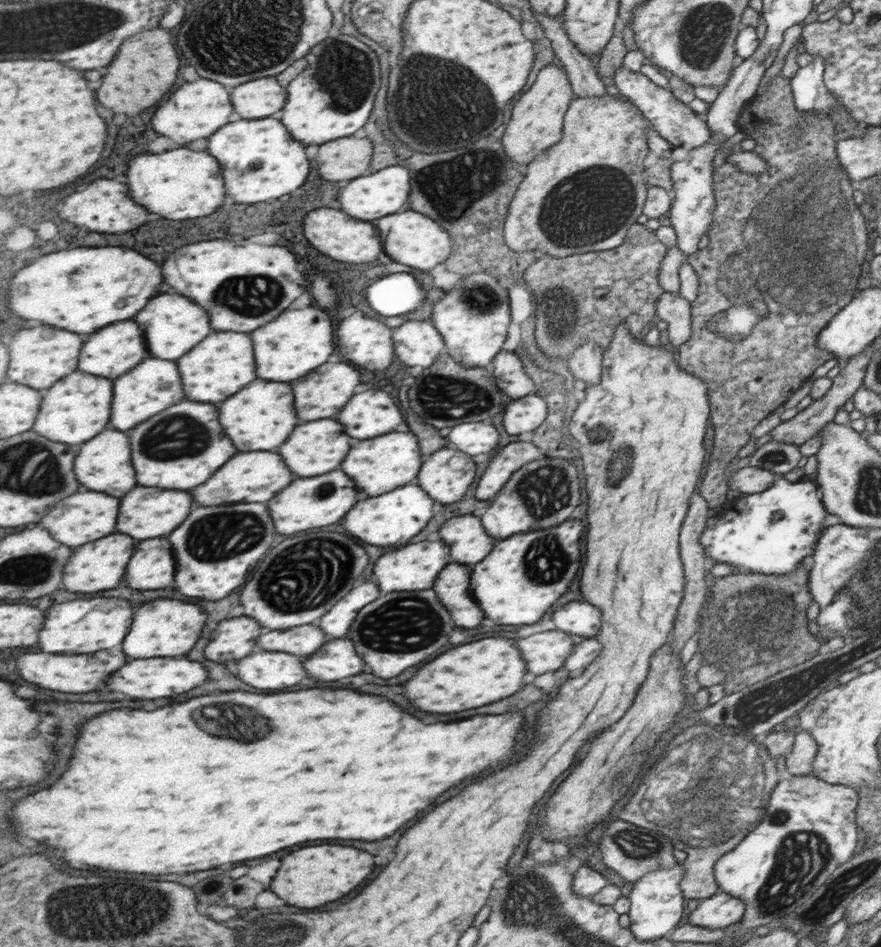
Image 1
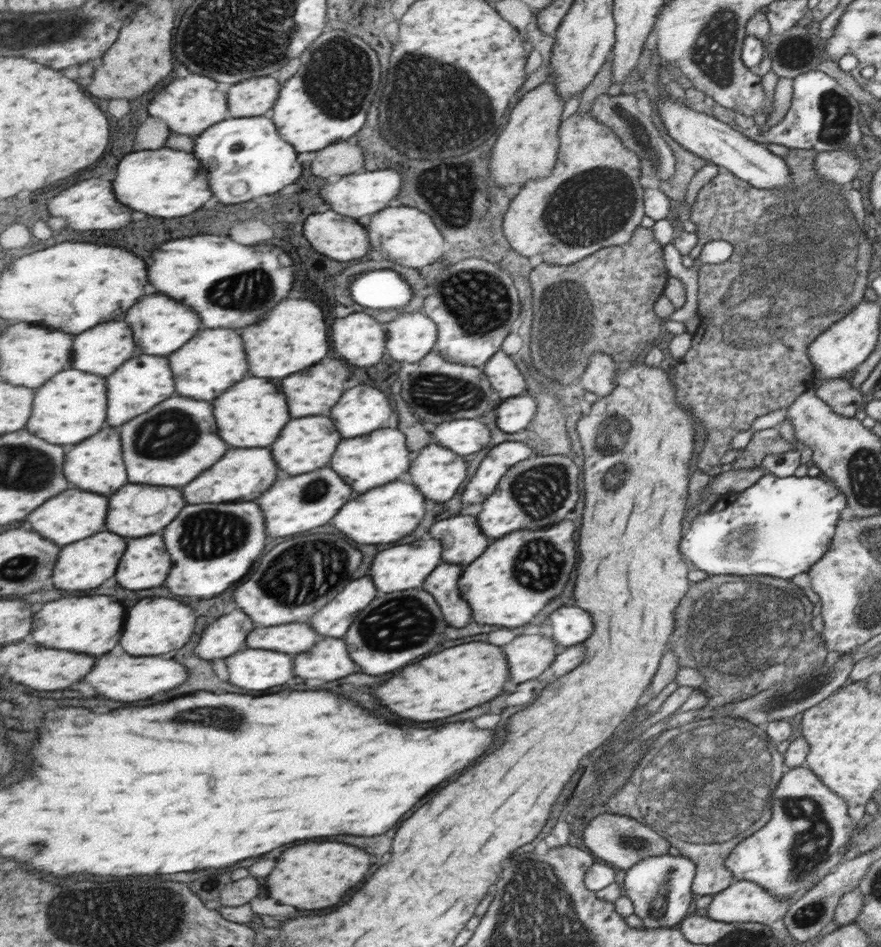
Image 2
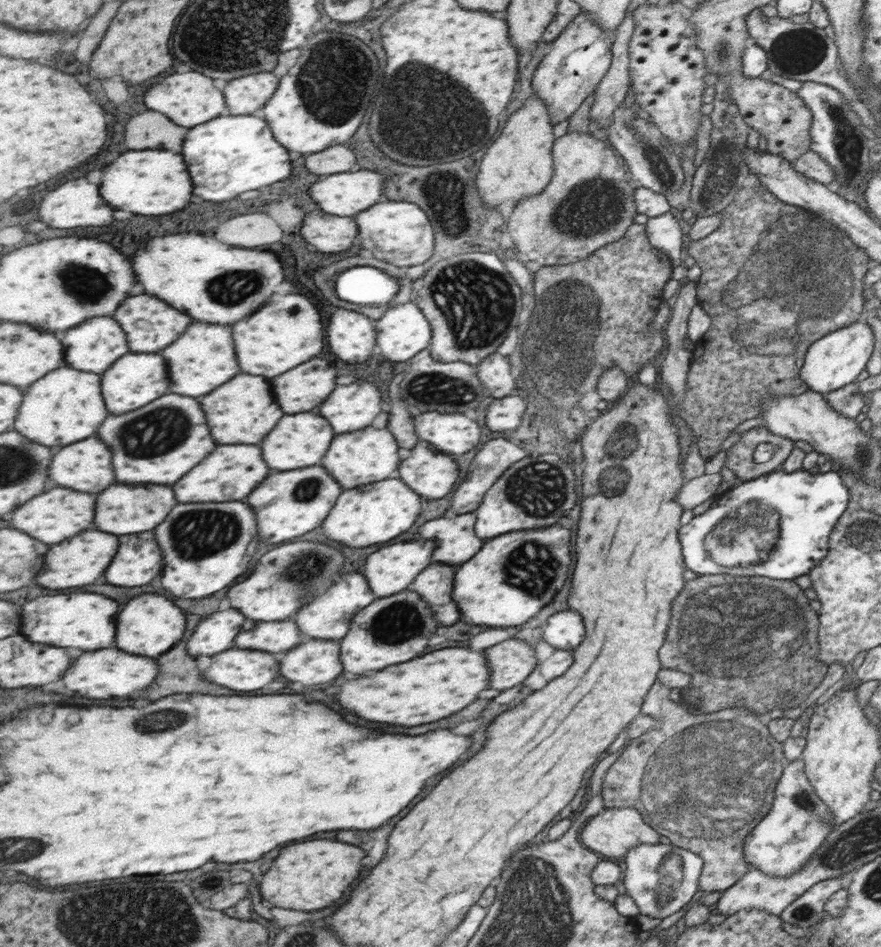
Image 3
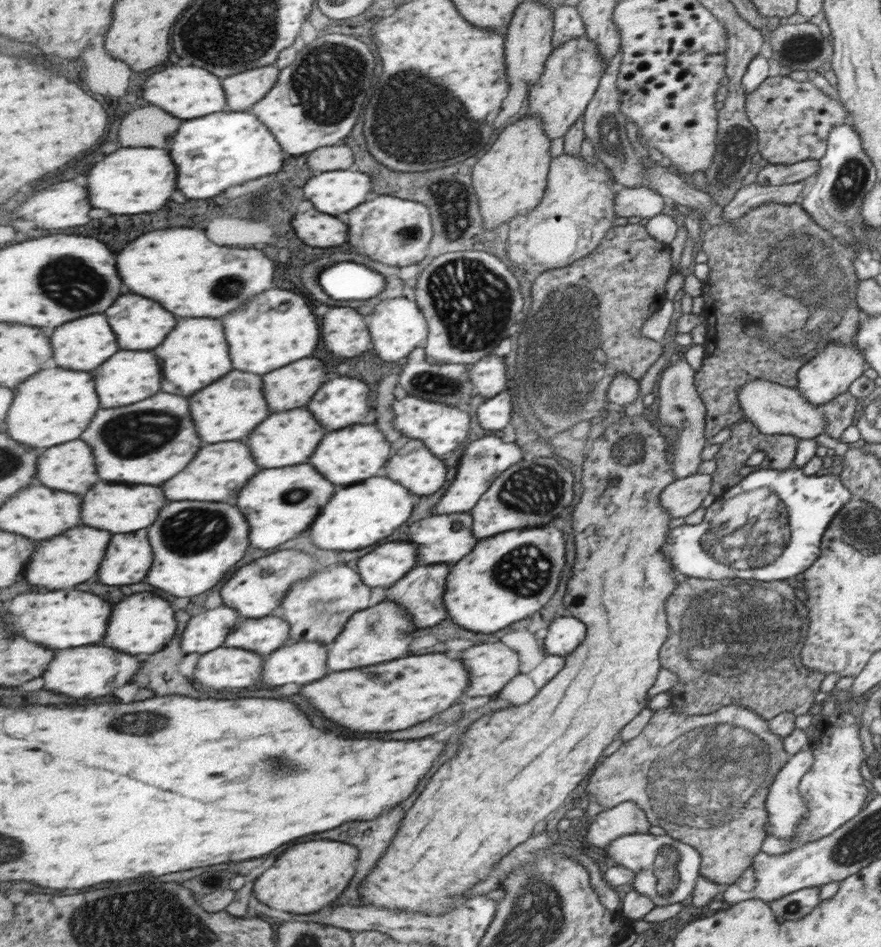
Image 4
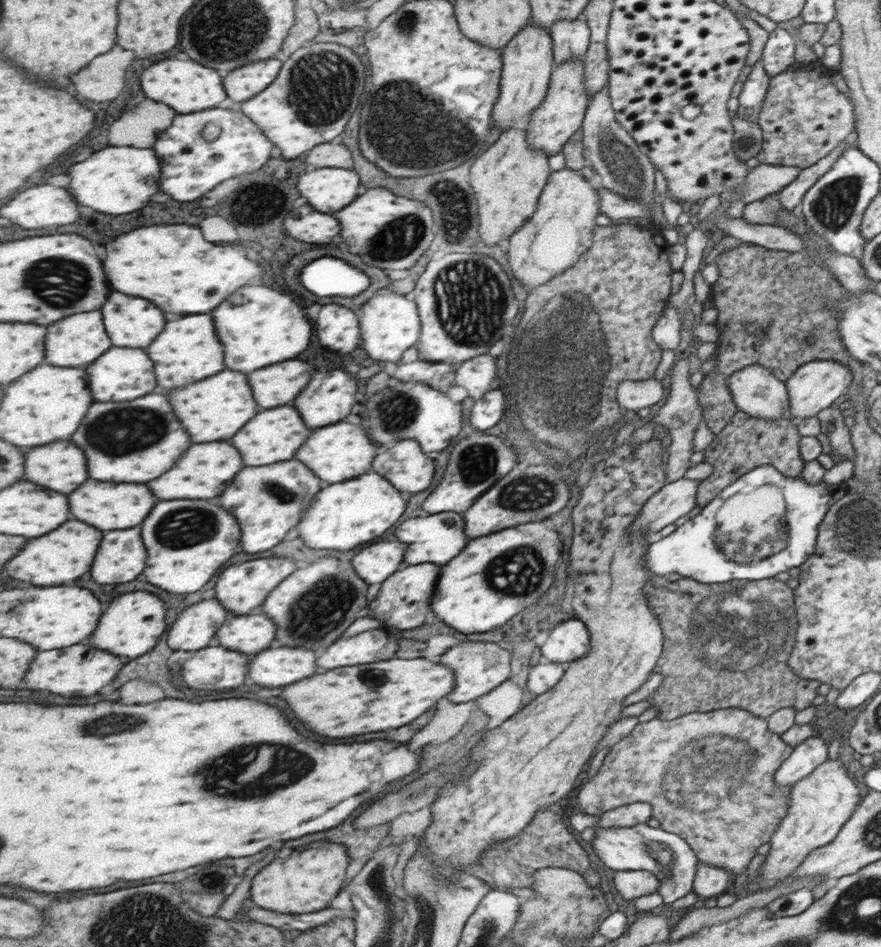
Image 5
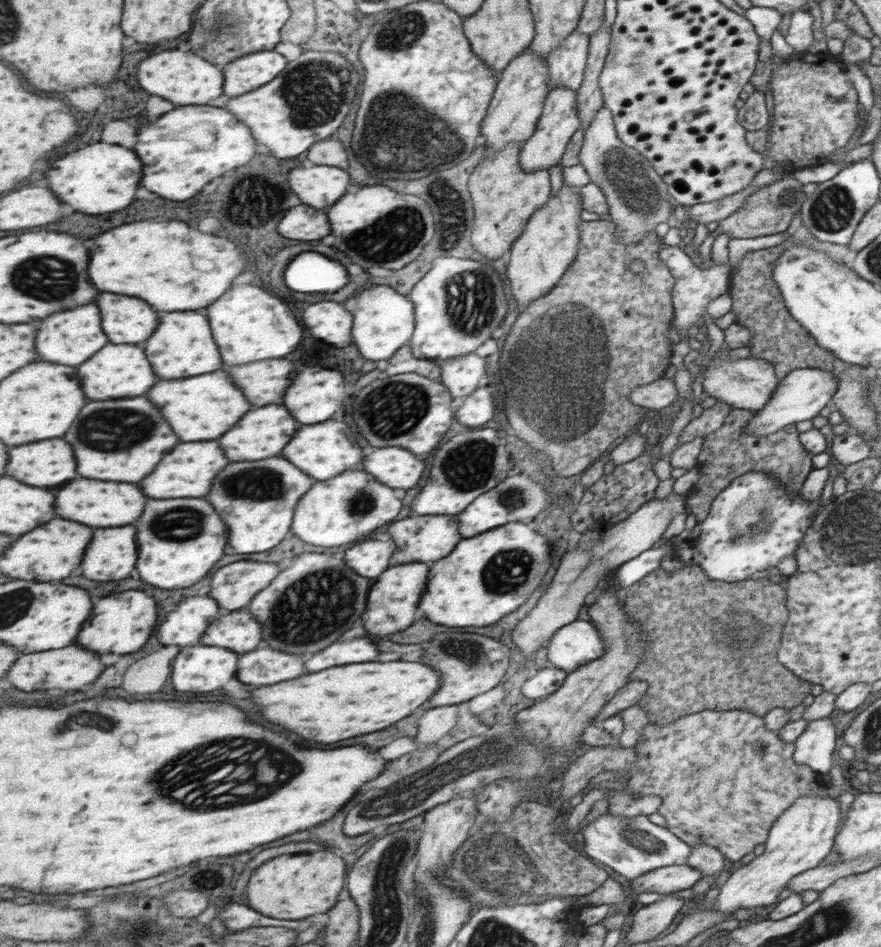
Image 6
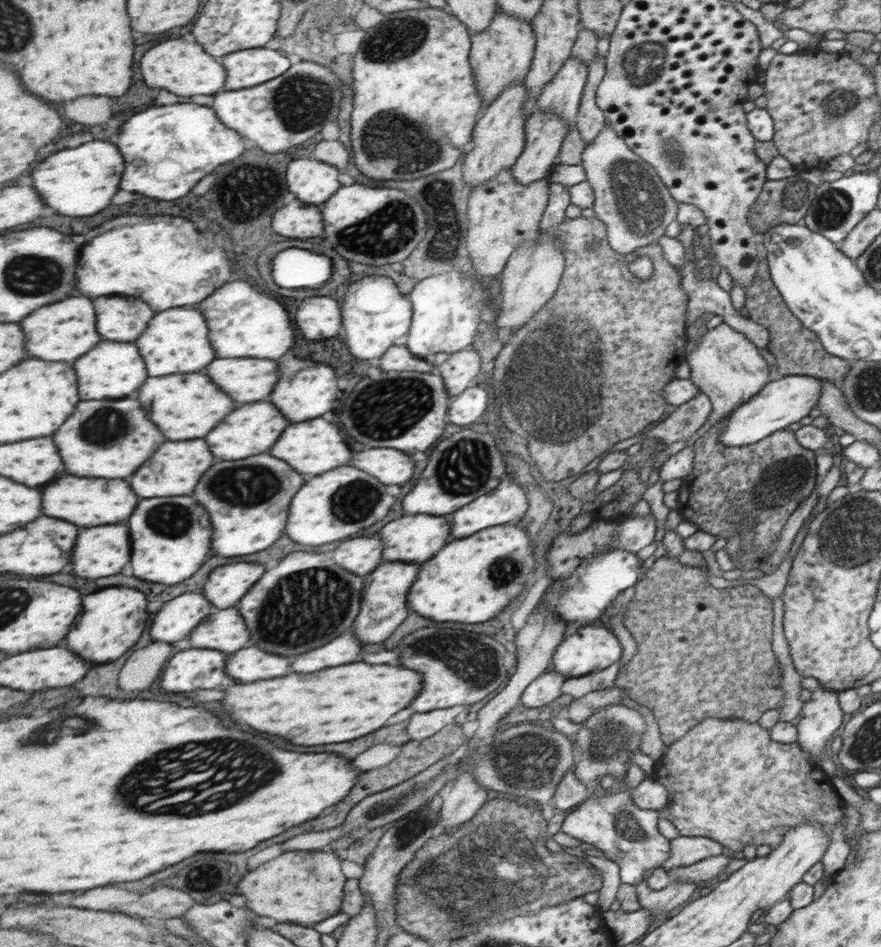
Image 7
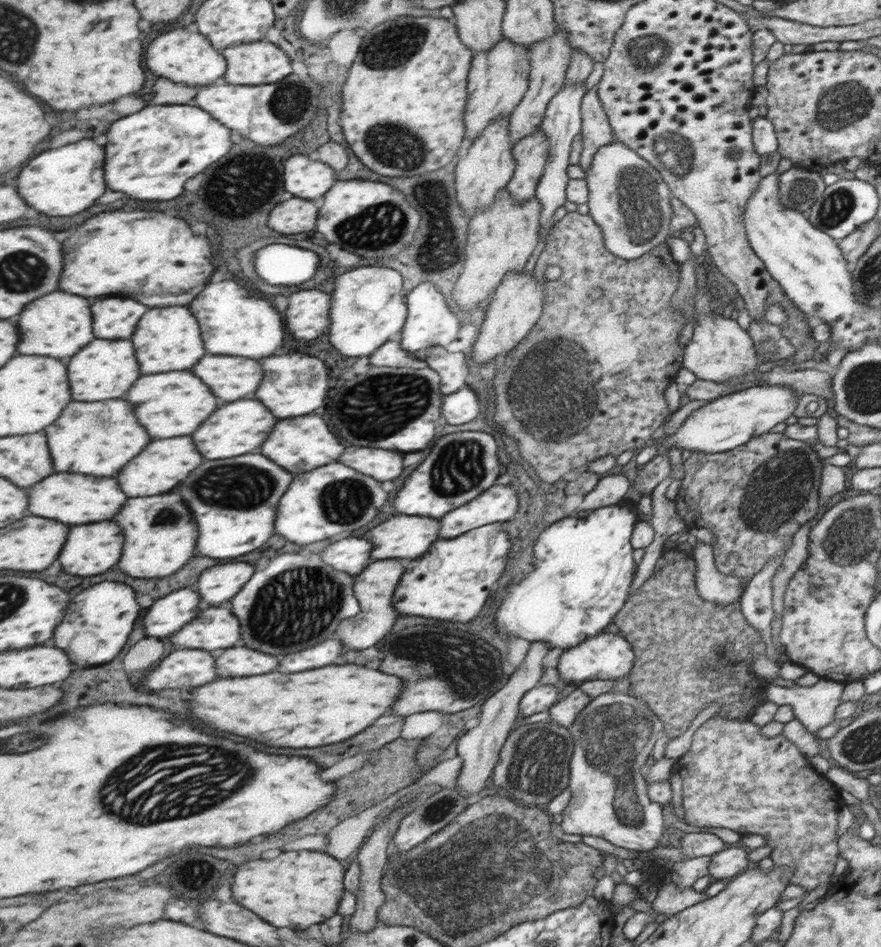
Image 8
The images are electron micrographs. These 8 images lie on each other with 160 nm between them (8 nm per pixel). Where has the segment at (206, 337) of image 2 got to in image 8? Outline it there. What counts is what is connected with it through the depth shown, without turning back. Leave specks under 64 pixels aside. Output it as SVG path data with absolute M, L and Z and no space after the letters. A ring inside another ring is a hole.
M171 306L171 308L155 308L145 314L137 334L133 336L137 346L137 358L141 362L143 374L159 374L173 370L189 370L205 356L205 342L201 338L201 328L197 318L187 306Z

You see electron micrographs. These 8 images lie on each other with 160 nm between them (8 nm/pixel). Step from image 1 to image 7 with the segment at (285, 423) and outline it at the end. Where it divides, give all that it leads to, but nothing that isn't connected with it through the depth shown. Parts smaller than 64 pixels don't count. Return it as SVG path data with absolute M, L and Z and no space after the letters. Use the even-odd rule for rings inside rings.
M173 374L165 378L149 378L139 396L153 422L169 440L205 438L235 410L235 400L229 398L229 394L225 394L205 374Z

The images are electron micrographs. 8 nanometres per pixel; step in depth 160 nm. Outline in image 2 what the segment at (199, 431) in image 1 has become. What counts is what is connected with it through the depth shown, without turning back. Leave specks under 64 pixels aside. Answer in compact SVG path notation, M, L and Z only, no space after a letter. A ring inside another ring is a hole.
M175 396L151 412L127 422L121 428L125 462L129 466L129 482L155 484L155 486L187 486L213 464L217 464L229 450L229 446L217 434L211 402ZM187 442L191 448L185 448Z

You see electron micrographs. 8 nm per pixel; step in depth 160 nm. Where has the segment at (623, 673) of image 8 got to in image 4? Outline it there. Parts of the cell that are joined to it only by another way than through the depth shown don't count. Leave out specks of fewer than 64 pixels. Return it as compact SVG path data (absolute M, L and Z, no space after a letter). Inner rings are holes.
M577 618L551 620L544 640L544 648L551 655L570 656L586 639L587 626Z

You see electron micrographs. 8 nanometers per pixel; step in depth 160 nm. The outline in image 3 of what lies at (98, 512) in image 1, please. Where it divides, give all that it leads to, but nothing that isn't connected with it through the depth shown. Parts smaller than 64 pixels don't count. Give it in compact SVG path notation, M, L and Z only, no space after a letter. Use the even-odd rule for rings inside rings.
M53 488L33 498L29 504L17 508L11 522L13 522L13 528L25 530L27 534L33 534L33 538L39 538L45 544L59 544L91 528L91 516L95 518L95 506L97 506L95 494L91 496L91 494L77 492L77 490Z

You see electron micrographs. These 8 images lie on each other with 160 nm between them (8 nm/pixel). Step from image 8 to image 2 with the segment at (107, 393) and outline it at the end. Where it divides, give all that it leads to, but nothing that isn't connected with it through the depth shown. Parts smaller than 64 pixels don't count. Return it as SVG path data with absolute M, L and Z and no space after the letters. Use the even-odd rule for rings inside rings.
M137 356L125 362L117 374L109 378L109 424L111 426L123 426L125 422L153 410L163 400L171 398L175 394L175 380L173 370L167 358L159 356Z

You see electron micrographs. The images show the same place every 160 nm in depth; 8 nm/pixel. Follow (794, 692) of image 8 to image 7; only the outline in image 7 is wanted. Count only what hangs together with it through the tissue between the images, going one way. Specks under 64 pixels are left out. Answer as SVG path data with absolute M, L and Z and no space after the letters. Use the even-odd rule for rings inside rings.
M819 689L811 692L809 701L803 701L800 720L796 724L796 742L803 752L812 756L815 764L821 760L821 750L831 734L838 732L844 712L837 702L837 691Z

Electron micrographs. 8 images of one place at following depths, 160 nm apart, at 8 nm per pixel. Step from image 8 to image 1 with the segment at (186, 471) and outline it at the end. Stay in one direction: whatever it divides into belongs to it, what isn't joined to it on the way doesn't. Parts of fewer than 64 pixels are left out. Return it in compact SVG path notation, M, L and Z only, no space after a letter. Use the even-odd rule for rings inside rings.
M247 452L247 454L237 454L233 460L229 460L209 482L193 490L193 496L201 506L221 506L227 502L243 502L243 500L245 502L269 502L279 492L283 492L289 484L293 484L293 480L295 480L293 472L287 468L281 454Z

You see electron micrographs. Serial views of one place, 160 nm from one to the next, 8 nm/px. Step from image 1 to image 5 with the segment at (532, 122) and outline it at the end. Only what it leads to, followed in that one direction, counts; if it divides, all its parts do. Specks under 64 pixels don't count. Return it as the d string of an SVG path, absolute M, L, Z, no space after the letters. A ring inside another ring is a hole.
M513 128L509 132L501 133L497 142L490 146L480 156L471 167L470 181L475 192L480 214L481 214L481 238L495 246L503 238L511 238L522 226L536 213L540 204L541 196L548 184L549 177L552 176L552 166L550 156L545 151L537 150L528 143L527 130Z

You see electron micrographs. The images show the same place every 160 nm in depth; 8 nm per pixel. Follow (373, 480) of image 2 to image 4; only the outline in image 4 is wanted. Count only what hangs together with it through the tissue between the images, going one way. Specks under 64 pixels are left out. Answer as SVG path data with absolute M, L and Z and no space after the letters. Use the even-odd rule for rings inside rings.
M357 424L345 430L327 432L321 448L317 448L317 454L313 454L313 466L317 466L317 470L321 470L321 474L325 474L325 478L329 478L333 484L347 486L377 476L379 470L389 462L389 458L391 444L387 442L385 434L377 426Z

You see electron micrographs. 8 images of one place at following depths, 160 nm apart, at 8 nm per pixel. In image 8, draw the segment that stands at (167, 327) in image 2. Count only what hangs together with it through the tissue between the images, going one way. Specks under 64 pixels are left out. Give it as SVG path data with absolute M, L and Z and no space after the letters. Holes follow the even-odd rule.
M109 298L93 304L97 338L131 338L149 308L131 298Z

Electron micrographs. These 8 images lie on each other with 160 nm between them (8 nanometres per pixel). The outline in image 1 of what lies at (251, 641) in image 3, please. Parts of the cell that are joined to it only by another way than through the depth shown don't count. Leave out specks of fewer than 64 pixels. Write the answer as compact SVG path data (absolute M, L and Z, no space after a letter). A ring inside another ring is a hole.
M297 626L293 630L273 630L263 634L257 644L263 650L289 652L297 656L315 654L327 642L327 634L319 626Z

